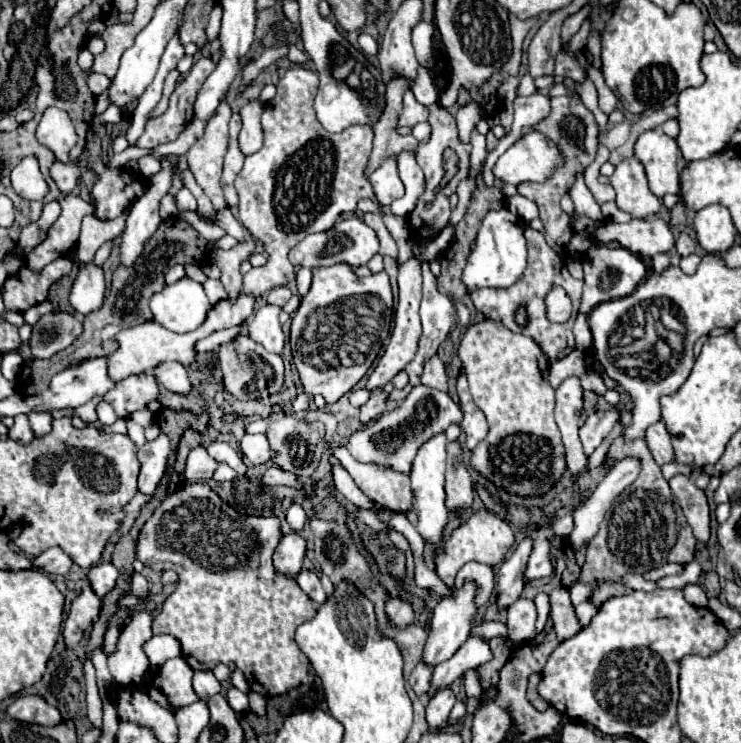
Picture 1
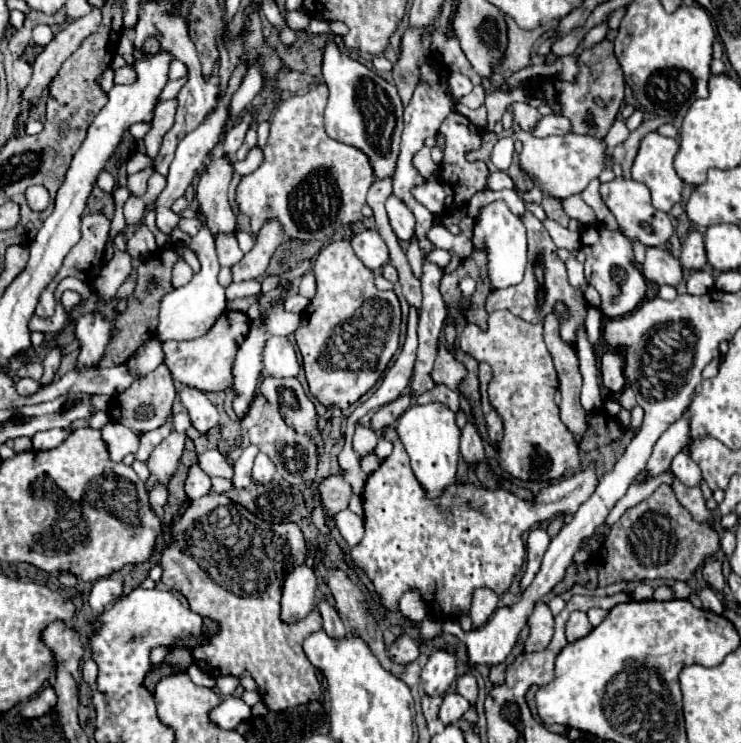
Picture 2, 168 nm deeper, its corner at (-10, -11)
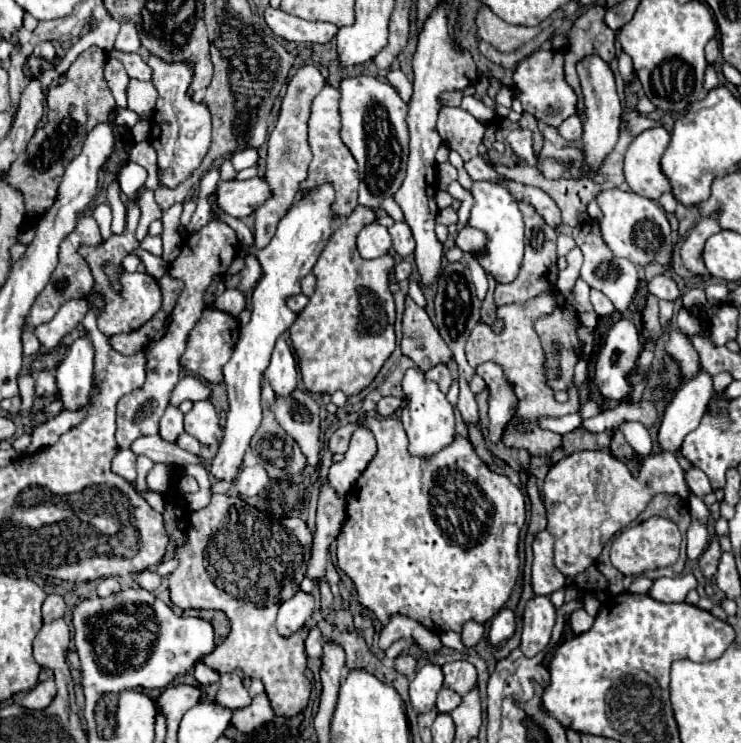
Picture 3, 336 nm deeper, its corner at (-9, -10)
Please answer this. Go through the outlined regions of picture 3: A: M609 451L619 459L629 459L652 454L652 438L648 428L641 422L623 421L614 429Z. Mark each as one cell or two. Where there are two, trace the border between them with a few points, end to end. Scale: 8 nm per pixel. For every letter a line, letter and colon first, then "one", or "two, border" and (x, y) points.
A: two, border (618, 428), (627, 442), (637, 455)

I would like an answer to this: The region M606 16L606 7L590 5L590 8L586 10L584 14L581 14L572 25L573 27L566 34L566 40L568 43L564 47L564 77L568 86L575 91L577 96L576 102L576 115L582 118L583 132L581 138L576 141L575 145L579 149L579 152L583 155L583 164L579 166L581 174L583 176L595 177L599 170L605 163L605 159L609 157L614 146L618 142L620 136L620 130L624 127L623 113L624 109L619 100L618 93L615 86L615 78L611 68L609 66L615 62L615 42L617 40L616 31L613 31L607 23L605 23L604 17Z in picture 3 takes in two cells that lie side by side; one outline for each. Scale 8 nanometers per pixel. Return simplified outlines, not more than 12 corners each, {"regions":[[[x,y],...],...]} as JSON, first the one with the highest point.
{"regions":[[[590,5],[566,34],[564,77],[577,96],[576,115],[585,104],[577,64],[599,56],[613,64],[616,31],[606,7]],[[577,64],[585,116],[575,145],[583,176],[614,150],[625,110],[610,65]]]}

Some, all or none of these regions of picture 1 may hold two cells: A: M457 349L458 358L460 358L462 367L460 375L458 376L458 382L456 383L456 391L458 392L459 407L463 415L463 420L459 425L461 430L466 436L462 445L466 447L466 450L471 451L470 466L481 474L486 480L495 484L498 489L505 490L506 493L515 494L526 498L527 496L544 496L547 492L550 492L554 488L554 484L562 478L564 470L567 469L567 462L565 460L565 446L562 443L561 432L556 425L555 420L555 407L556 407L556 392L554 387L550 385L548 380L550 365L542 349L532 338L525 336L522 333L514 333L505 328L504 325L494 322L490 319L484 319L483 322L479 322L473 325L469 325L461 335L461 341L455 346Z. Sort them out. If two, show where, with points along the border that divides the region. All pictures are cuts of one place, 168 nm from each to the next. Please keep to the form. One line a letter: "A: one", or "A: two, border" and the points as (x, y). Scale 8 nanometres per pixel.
A: two, border (461, 371), (466, 377), (472, 402), (482, 412), (488, 426), (487, 434), (471, 451)

